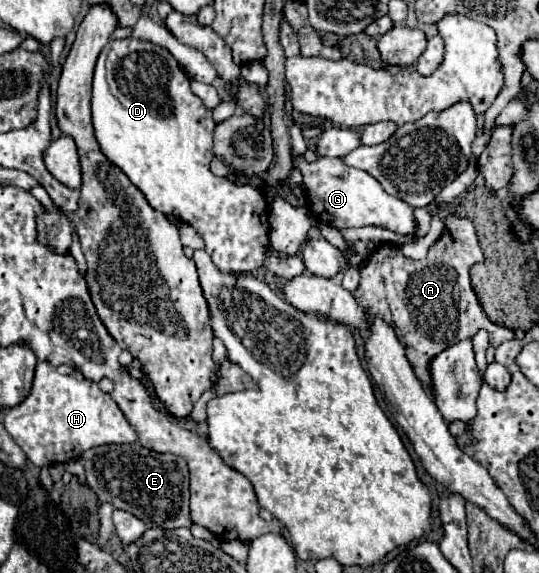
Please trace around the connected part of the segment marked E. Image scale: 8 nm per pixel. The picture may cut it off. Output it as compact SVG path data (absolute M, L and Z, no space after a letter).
M139 442L135 444L103 444L95 446L79 456L79 462L85 468L85 478L89 488L95 490L99 502L111 502L115 508L121 508L125 512L131 512L133 516L141 518L147 528L159 526L165 530L171 528L181 528L181 526L191 526L191 516L189 516L189 470L187 462L175 454L161 454L143 448Z

